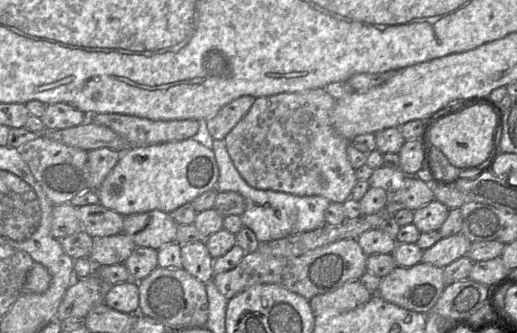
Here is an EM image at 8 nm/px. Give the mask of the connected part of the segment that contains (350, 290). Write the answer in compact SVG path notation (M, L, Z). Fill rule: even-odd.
M360 280L349 281L339 288L323 294L318 294L309 300L314 315L323 311L347 312L368 302L373 294Z

